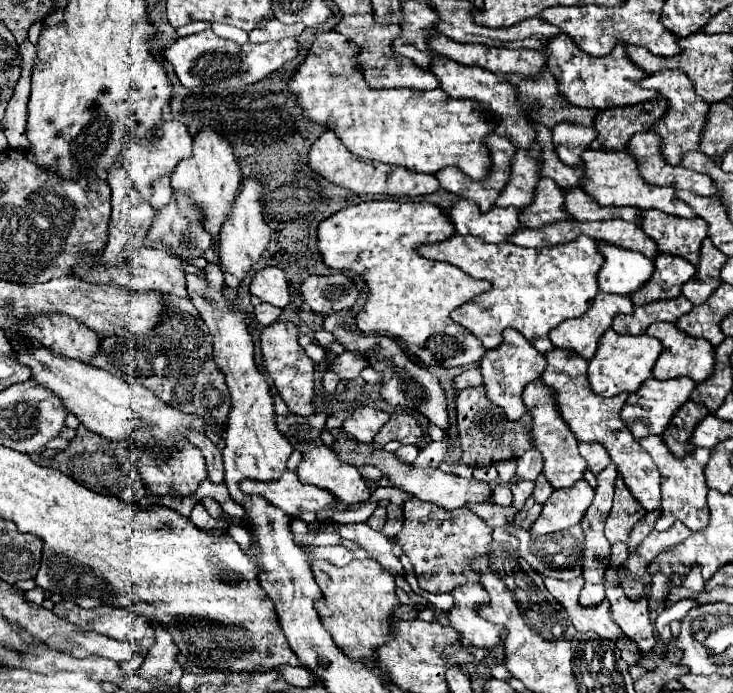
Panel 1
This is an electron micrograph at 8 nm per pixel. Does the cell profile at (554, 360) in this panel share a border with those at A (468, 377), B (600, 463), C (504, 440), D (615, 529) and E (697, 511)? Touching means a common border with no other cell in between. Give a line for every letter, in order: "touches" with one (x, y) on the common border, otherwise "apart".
A: apart
B: touches (601, 446)
C: apart
D: touches (631, 492)
E: touches (657, 470)

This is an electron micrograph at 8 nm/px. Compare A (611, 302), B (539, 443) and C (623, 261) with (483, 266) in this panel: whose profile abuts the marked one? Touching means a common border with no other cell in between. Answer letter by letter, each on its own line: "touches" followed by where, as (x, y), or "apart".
A: touches (583, 313)
B: apart
C: touches (600, 266)

